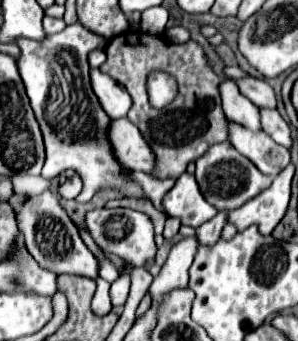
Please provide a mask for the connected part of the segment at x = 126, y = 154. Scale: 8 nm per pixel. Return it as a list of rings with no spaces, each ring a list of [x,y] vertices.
[[[130,119],[112,121],[112,147],[116,147],[120,163],[124,163],[132,171],[152,175],[158,167],[156,153]]]

